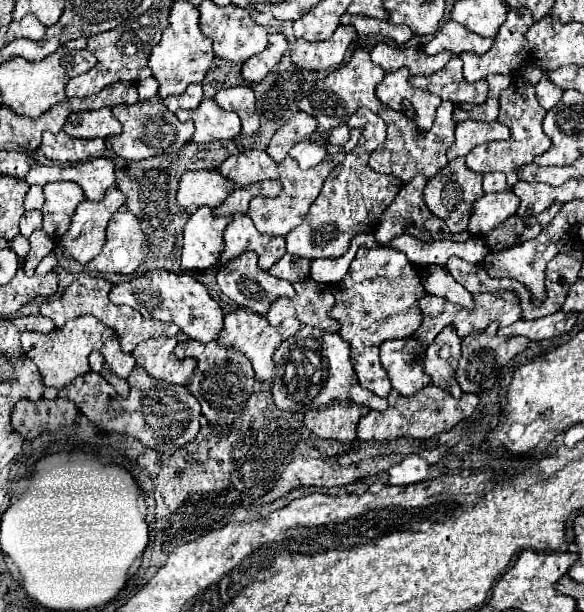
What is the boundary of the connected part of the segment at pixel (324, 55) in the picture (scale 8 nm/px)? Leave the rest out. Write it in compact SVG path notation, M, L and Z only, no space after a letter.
M339 26L335 34L325 40L325 42L307 42L303 38L295 40L291 46L291 60L307 70L325 70L331 66L337 66L343 62L347 46L353 42L357 36L355 28L349 26Z

